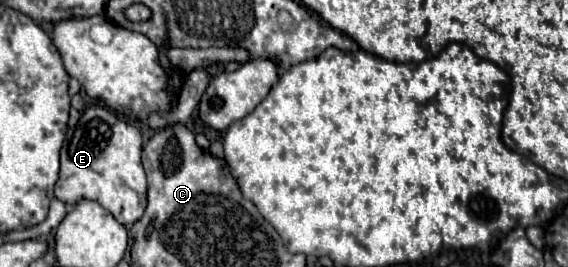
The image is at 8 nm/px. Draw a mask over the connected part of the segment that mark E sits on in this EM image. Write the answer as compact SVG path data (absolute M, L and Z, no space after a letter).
M90 106L80 116L74 134L70 140L66 140L62 154L60 154L60 178L56 182L56 198L68 206L78 204L82 198L94 200L106 210L112 212L112 216L124 224L130 226L144 214L146 208L146 176L140 162L142 152L142 134L132 124L120 120L112 110L104 106Z

